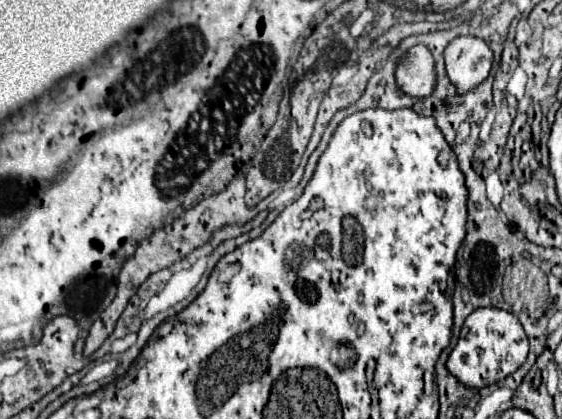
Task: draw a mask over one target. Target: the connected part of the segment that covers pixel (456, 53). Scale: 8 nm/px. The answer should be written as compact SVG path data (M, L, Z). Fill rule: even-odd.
M457 36L445 48L447 76L463 92L475 88L489 76L491 62L493 62L491 46L477 36Z

